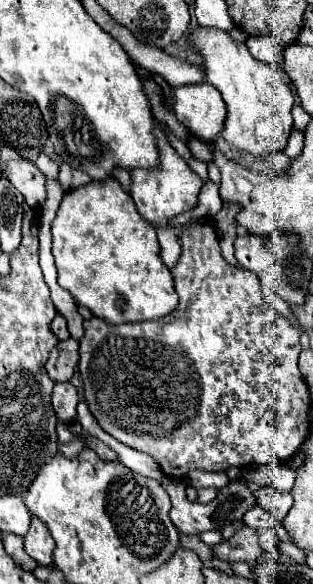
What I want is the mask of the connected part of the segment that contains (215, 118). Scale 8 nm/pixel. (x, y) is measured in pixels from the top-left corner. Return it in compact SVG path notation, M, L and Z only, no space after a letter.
M211 84L179 86L173 90L173 96L175 116L193 136L211 142L223 130L225 102Z

